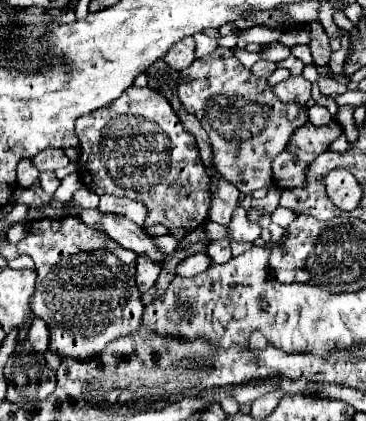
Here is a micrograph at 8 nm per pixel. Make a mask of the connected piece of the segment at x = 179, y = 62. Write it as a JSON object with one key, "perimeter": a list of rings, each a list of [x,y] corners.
{"perimeter":[[[187,36],[185,40],[179,40],[163,58],[173,70],[183,70],[195,60],[195,40]]]}

